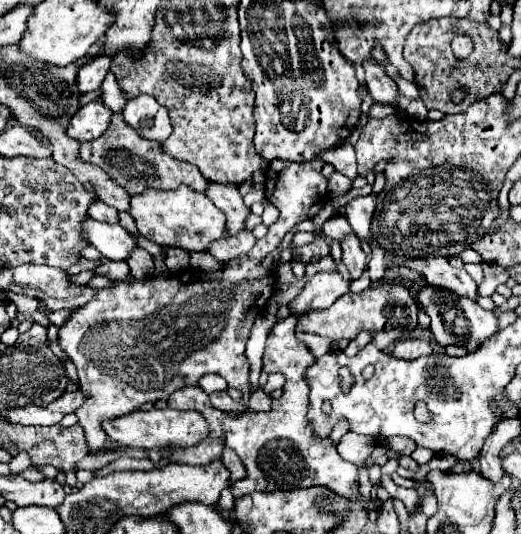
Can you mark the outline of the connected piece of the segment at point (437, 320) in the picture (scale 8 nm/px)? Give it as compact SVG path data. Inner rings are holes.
M425 287L417 293L417 303L423 307L423 311L431 317L431 333L435 337L435 341L441 347L447 345L461 345L467 349L467 353L477 351L477 347L493 337L499 327L497 327L497 317L493 311L485 311L483 307L479 307L477 303L459 297L455 293L443 291L443 289L433 289L433 287Z

